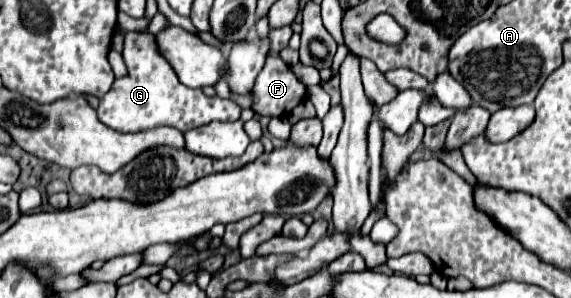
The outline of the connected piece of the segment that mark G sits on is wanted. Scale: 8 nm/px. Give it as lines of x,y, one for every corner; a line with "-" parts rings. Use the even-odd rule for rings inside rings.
126,32
122,54
128,74
114,80
110,92
100,100
98,106
98,120
108,128
116,132
140,132
158,126
174,126
180,132
186,132
214,120
234,122
240,118
240,106
232,100
206,96
202,90
186,88
178,80
172,66
156,50
156,40
152,34

